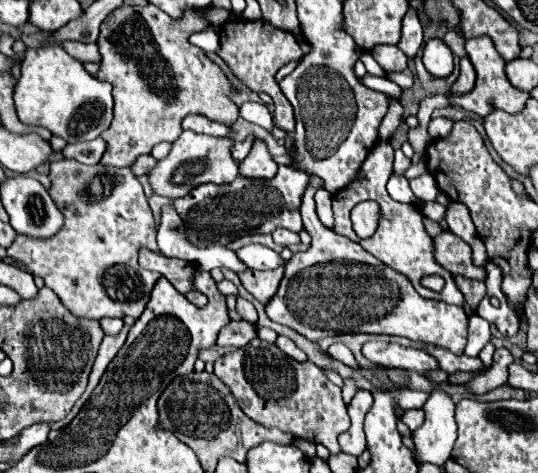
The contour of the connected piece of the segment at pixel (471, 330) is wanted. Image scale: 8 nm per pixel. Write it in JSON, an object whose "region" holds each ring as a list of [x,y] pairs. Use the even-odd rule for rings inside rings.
{"region":[[[478,315],[470,317],[470,327],[468,327],[468,345],[464,355],[468,357],[478,357],[480,351],[484,349],[484,345],[488,345],[492,339],[490,333],[490,323]]]}

